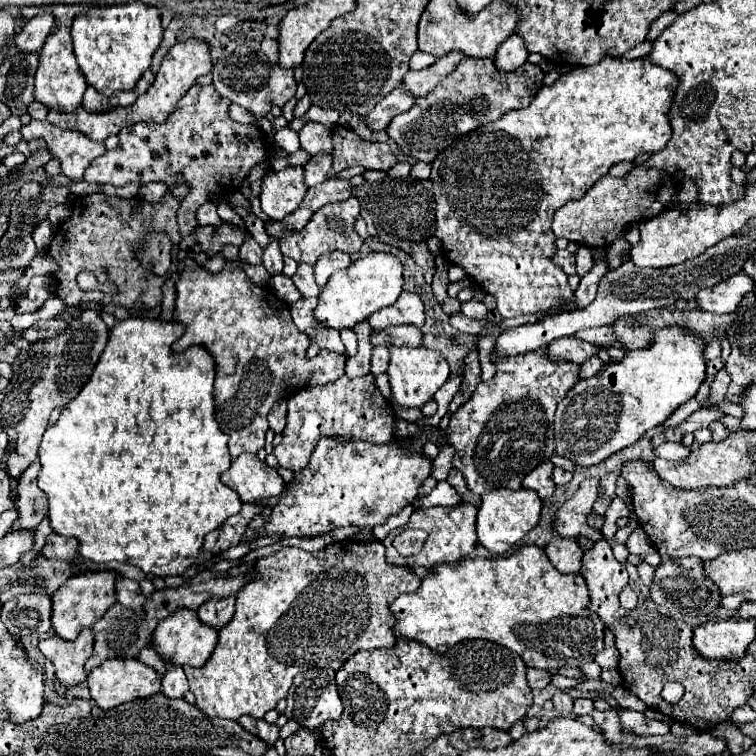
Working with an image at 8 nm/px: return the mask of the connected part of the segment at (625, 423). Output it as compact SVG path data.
M661 329L651 349L627 353L605 371L579 381L557 405L555 451L579 467L593 467L615 451L637 443L649 429L661 425L679 405L687 403L705 379L703 343L685 329Z

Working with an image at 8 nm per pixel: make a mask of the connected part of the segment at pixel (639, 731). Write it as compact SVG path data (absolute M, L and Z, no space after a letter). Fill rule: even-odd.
M621 709L617 713L619 713L621 723L625 725L625 729L633 735L647 737L647 735L665 735L665 733L669 733L669 723L649 721L643 713L637 713L637 711L631 711L631 709Z

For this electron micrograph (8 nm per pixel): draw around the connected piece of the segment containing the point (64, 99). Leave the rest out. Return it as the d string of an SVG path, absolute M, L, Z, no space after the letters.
M61 27L47 37L47 41L39 53L39 67L35 73L35 91L33 91L35 101L43 103L51 111L71 113L81 105L85 89L87 89L87 83L83 81L83 73L79 73L79 67L77 67L75 53L71 49L69 29Z

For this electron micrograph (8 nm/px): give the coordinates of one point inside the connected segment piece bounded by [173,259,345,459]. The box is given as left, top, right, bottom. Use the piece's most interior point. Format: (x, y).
(261, 358)

